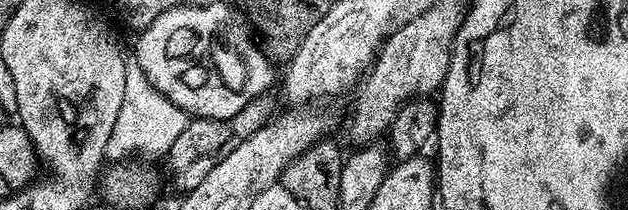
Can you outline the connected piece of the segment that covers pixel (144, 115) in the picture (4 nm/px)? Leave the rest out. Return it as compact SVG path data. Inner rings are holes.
M135 65L125 66L126 97L122 97L122 109L118 109L118 121L114 121L114 129L110 133L110 141L106 141L105 160L124 161L129 157L148 157L144 155L167 156L168 150L178 141L182 129L186 129L190 116L174 101L170 101L150 81L142 69Z

